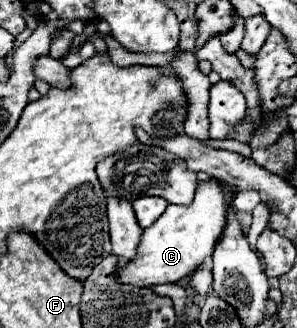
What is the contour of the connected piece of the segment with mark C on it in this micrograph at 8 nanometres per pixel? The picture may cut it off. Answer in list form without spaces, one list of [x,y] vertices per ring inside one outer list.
[[[217,178],[199,182],[191,204],[169,204],[167,210],[155,220],[155,224],[145,228],[135,260],[131,260],[125,268],[117,270],[119,280],[123,284],[147,288],[153,284],[179,282],[181,278],[193,274],[199,264],[205,264],[207,258],[211,258],[213,248],[227,226],[227,214],[233,198],[235,194],[231,192],[231,186],[223,184]]]

